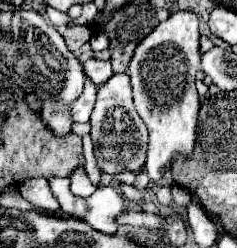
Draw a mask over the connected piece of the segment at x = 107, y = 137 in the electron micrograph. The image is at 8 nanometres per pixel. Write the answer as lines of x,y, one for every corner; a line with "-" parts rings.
114,74
106,84
98,88
98,98
94,112
90,116
90,136
94,142
96,164
106,174
116,174
122,170
140,172
142,162
146,162
148,130
138,116
132,102
132,86
128,74

